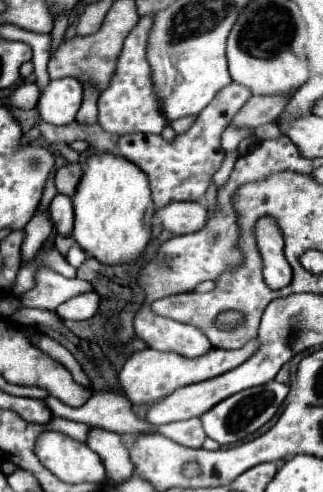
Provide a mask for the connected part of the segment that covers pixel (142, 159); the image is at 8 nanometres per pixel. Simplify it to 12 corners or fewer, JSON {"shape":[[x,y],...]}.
{"shape":[[230,83],[172,141],[122,135],[152,201],[200,201],[224,161],[220,135],[252,97]]}

